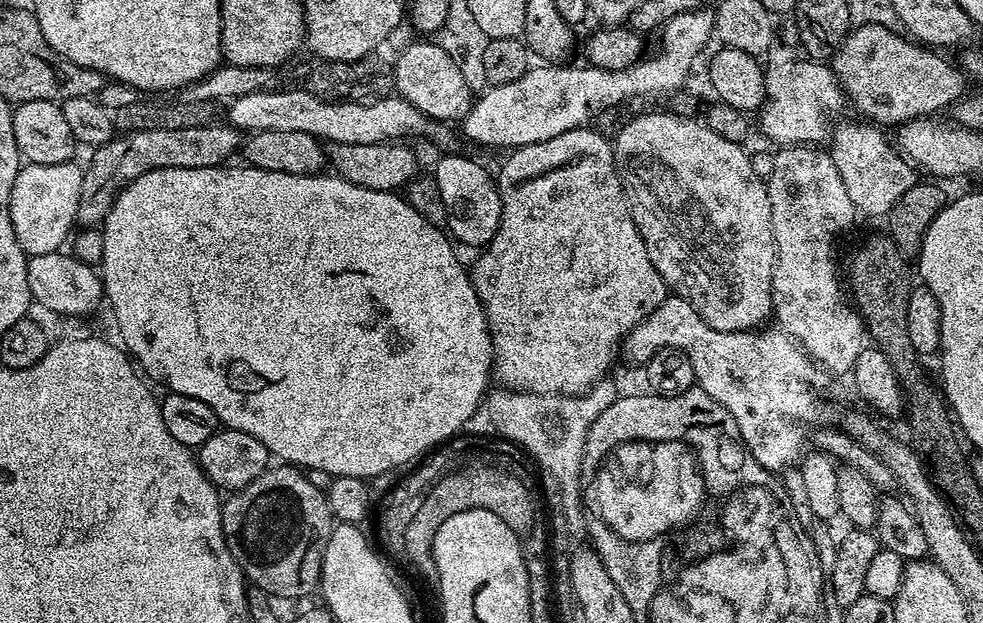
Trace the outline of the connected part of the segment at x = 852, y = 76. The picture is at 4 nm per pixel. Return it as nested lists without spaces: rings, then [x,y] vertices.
[[[857,24],[832,55],[830,67],[840,88],[844,91],[847,103],[853,104],[861,112],[859,113],[861,117],[880,126],[885,126],[884,124],[899,126],[908,120],[935,117],[943,108],[944,111],[951,109],[952,105],[965,95],[965,73],[957,65],[956,69],[944,56],[947,55],[886,26]]]

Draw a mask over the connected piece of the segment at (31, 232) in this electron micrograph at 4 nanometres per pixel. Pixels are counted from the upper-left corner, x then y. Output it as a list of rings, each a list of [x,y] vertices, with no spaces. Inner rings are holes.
[[[76,162],[25,163],[21,167],[20,173],[14,178],[14,186],[8,199],[8,209],[10,222],[14,226],[14,234],[25,254],[41,256],[61,251],[65,247],[66,241],[74,232],[83,177],[84,168],[76,165]],[[64,239],[66,239],[65,244]]]

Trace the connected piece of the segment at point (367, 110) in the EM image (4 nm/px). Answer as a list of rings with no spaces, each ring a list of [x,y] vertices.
[[[303,87],[281,90],[265,90],[251,92],[245,96],[237,96],[228,108],[227,123],[239,128],[241,133],[251,134],[266,130],[298,130],[302,134],[310,134],[317,140],[327,143],[380,143],[400,142],[403,136],[425,136],[433,140],[440,150],[452,150],[457,146],[456,136],[447,123],[432,120],[410,102],[406,102],[398,94],[373,99],[371,102],[355,100],[323,100]]]

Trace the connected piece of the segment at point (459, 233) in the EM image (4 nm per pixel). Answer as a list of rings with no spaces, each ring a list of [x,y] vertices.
[[[450,152],[442,157],[432,172],[433,180],[441,191],[443,205],[446,206],[445,225],[449,235],[459,244],[475,250],[487,247],[501,220],[501,196],[495,179],[476,161]]]

